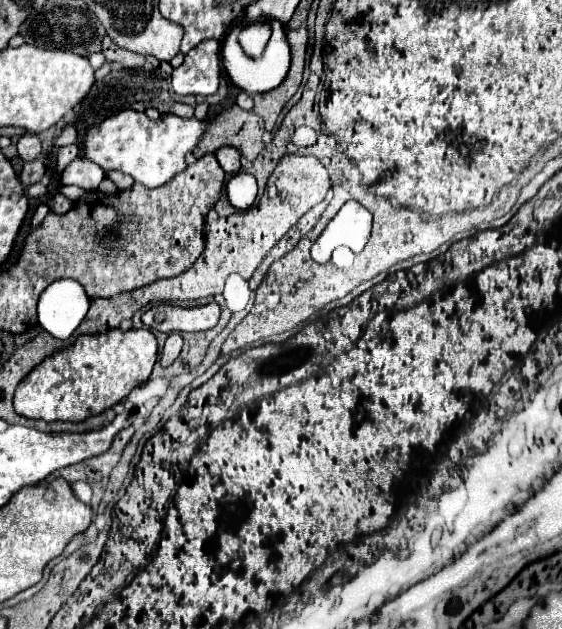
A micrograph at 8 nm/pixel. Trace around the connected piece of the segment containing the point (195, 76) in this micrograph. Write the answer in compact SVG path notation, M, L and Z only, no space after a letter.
M205 40L197 44L185 62L173 70L175 94L201 94L209 96L217 92L221 76L219 62L219 40Z

